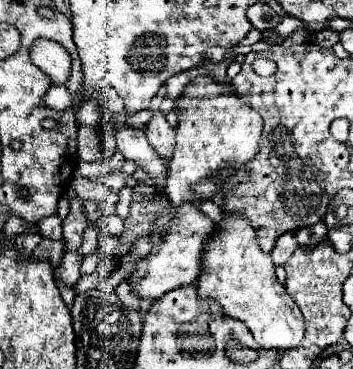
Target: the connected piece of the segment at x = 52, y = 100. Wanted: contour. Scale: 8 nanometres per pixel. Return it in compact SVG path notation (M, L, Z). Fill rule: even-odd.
M49 88L49 92L43 96L43 102L53 110L65 110L65 108L69 108L69 104L73 104L73 98L67 92L67 88L65 88L65 92L51 92L51 88Z

